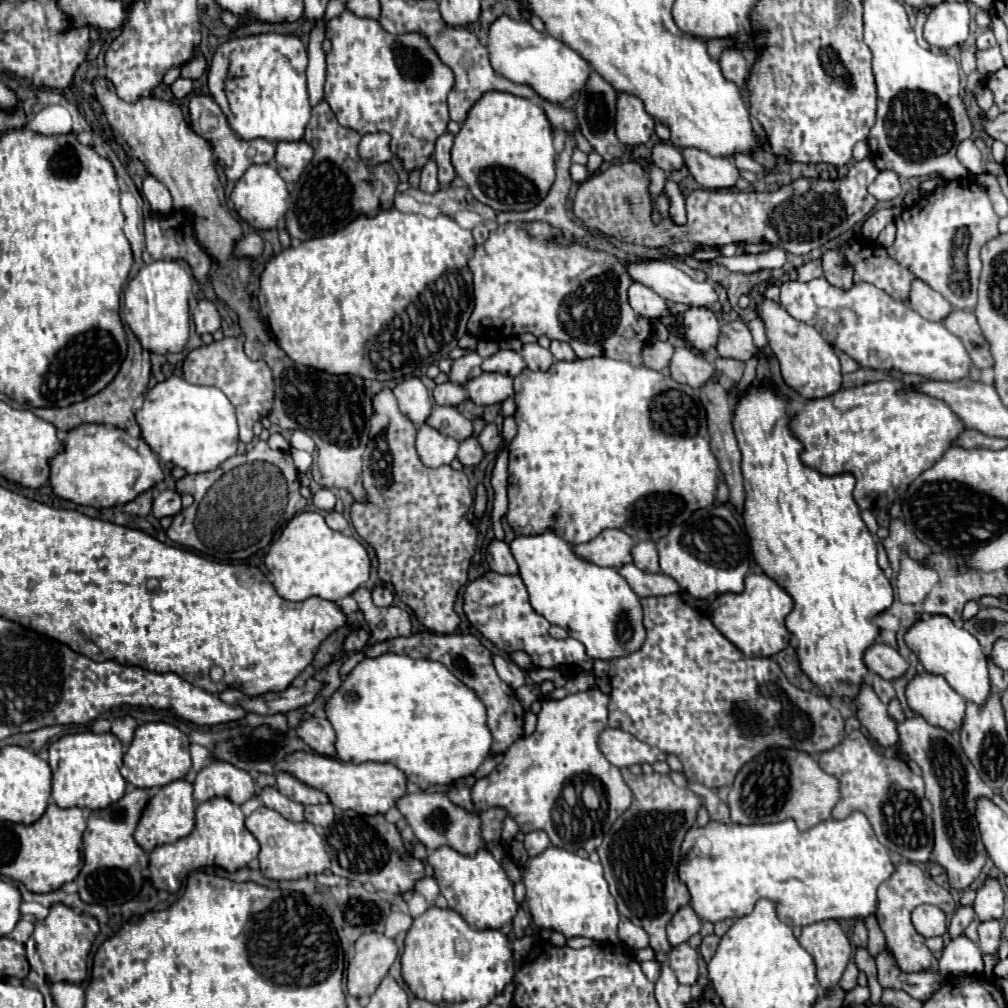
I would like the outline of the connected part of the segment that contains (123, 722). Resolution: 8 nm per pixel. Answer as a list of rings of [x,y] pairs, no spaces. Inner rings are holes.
[[[122,717],[122,719],[114,719],[112,723],[112,733],[124,743],[124,745],[130,745],[132,737],[134,737],[134,731],[136,731],[136,721],[132,717]]]

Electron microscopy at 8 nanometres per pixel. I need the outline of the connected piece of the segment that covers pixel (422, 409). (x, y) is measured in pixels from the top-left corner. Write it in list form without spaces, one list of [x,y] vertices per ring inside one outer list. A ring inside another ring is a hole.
[[[412,377],[412,379],[398,383],[394,387],[394,395],[396,395],[400,411],[414,425],[422,425],[428,419],[428,415],[432,411],[432,401],[430,401],[430,395],[420,379]]]

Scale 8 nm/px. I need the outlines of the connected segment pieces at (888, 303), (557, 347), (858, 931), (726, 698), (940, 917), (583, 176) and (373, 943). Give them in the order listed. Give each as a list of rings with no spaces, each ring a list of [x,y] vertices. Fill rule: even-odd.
[[[824,277],[808,283],[784,281],[780,305],[798,321],[812,325],[828,343],[836,343],[844,353],[870,369],[896,369],[906,375],[922,375],[934,381],[958,381],[970,375],[972,359],[960,339],[942,323],[920,317],[904,303],[896,303],[870,283],[852,285],[850,291],[832,287]]]
[[[552,341],[550,353],[552,353],[554,359],[558,359],[558,361],[574,361],[574,359],[576,359],[572,347],[570,347],[568,343],[564,343],[564,341]]]
[[[858,919],[856,921],[856,927],[854,927],[854,935],[852,935],[852,941],[854,941],[854,945],[856,947],[862,947],[862,949],[866,949],[866,941],[868,941],[868,935],[866,935],[866,927],[864,927],[864,923]]]
[[[680,593],[660,595],[660,597],[642,597],[640,603],[644,609],[644,627],[646,627],[648,637],[646,637],[644,645],[638,651],[634,651],[632,655],[610,661],[610,685],[612,685],[610,703],[608,703],[608,711],[610,711],[608,725],[610,727],[622,729],[622,731],[634,735],[636,739],[640,739],[642,743],[654,745],[664,753],[676,755],[684,767],[684,775],[696,783],[706,785],[706,787],[730,787],[734,783],[734,777],[738,775],[738,771],[748,761],[762,755],[764,751],[786,747],[786,749],[796,749],[796,751],[804,751],[812,757],[818,757],[820,753],[824,753],[824,751],[832,749],[836,743],[840,743],[840,739],[844,739],[844,719],[838,709],[836,709],[836,717],[834,717],[834,707],[830,705],[830,701],[826,697],[812,693],[812,691],[802,691],[802,689],[794,687],[792,683],[788,683],[788,679],[784,677],[784,673],[780,671],[778,663],[772,657],[746,657],[734,643],[730,643],[712,625],[712,621],[708,617],[702,617],[698,611],[694,611],[690,605],[686,605],[684,599],[680,597]]]
[[[920,905],[912,911],[912,923],[916,931],[922,937],[934,937],[934,935],[944,935],[948,931],[948,921],[942,909],[934,905]]]
[[[572,165],[570,167],[570,175],[572,175],[572,179],[576,181],[576,183],[584,183],[588,177],[592,177],[594,173],[586,167],[586,165]]]
[[[364,933],[356,945],[356,953],[348,965],[348,993],[368,997],[388,975],[390,965],[398,957],[398,945],[384,933]]]

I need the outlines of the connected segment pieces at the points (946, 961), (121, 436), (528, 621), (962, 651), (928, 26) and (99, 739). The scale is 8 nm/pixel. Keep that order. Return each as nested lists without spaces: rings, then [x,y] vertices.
[[[960,935],[952,939],[940,957],[940,973],[950,977],[960,975],[980,975],[982,973],[982,953],[968,937]]]
[[[84,423],[68,433],[68,439],[64,441],[64,445],[66,445],[64,455],[56,455],[56,459],[52,459],[50,483],[58,497],[68,499],[72,503],[90,505],[96,509],[126,505],[126,503],[134,501],[138,495],[154,489],[158,483],[164,481],[164,471],[162,471],[154,451],[142,439],[134,439],[118,427],[106,429],[106,425],[86,425]]]
[[[494,571],[484,573],[480,579],[474,579],[466,585],[464,591],[464,613],[468,621],[498,649],[516,651],[522,649],[532,657],[532,663],[542,669],[558,669],[564,677],[572,679],[582,671],[592,671],[592,659],[586,655],[584,645],[572,637],[554,639],[548,635],[550,623],[534,613],[528,601],[526,587],[520,575],[500,575]]]
[[[932,615],[932,617],[920,619],[916,627],[910,627],[904,639],[906,639],[906,645],[918,655],[918,659],[922,661],[928,673],[942,675],[948,681],[948,685],[970,703],[978,703],[982,707],[988,701],[992,693],[992,685],[988,677],[986,655],[972,633],[958,627],[948,617]]]
[[[940,3],[930,9],[924,23],[924,39],[934,49],[948,51],[962,45],[970,35],[970,13],[966,3]]]
[[[92,731],[64,735],[48,747],[48,763],[52,767],[52,799],[58,807],[104,809],[126,793],[126,781],[120,775],[122,743],[112,735],[96,735]]]

